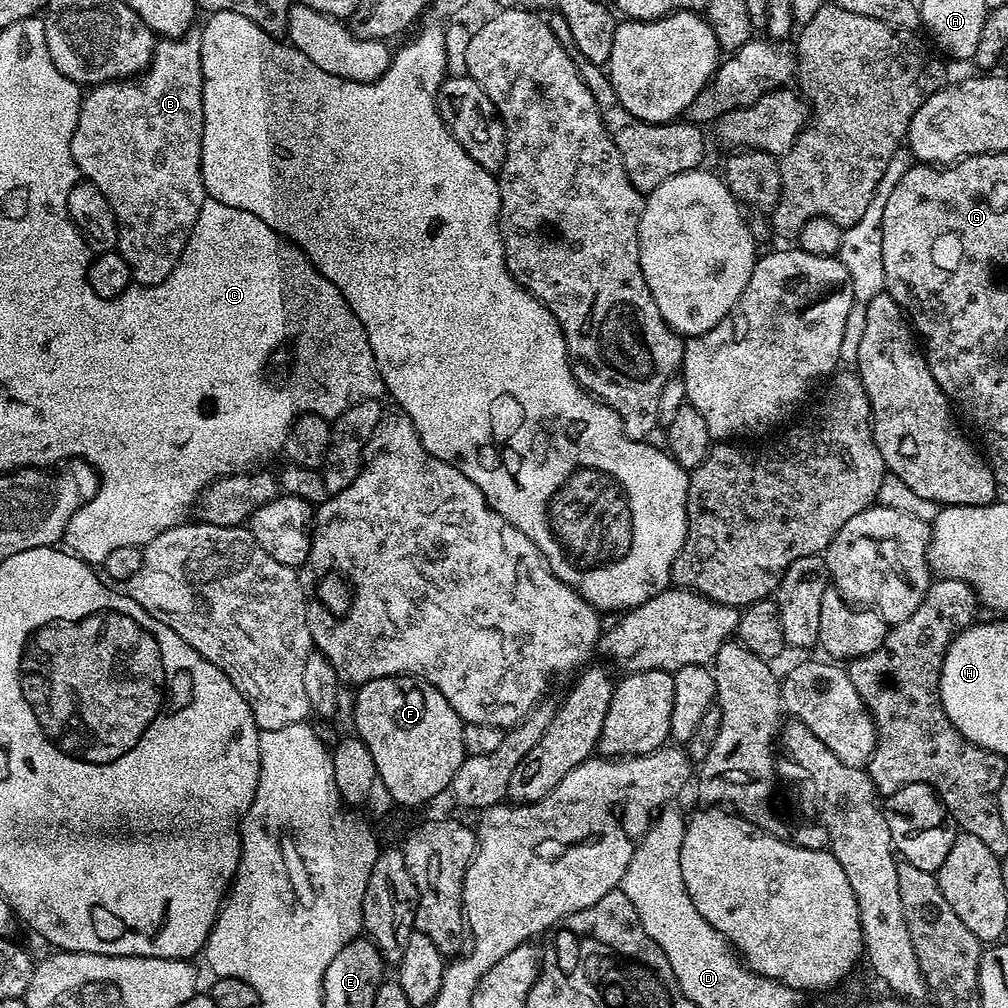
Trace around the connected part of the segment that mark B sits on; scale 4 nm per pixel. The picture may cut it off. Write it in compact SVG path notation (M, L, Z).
M189 30L182 36L175 38L160 38L155 41L152 49L152 61L148 64L148 69L138 76L127 80L112 80L109 84L98 84L87 89L86 95L80 101L80 113L78 122L74 126L74 134L70 142L70 150L74 154L79 175L83 179L94 182L98 190L110 202L114 210L114 218L118 226L118 242L116 248L120 257L126 262L126 266L132 271L133 281L137 285L157 284L162 282L170 274L170 270L176 265L176 260L182 254L182 250L188 241L188 229L198 222L198 210L202 210L202 202L206 199L204 183L202 182L202 46L200 45L199 31Z

